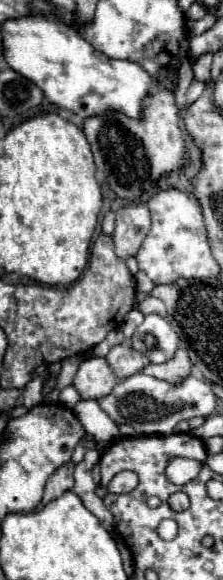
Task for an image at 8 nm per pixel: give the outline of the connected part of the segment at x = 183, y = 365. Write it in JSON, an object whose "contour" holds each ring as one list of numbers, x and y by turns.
{"contour":[[179,348,177,354,169,362,149,364,143,368,143,372,149,376,155,376,159,380,167,380,169,384,181,384,181,380,191,374,191,362,189,362,187,352,183,348]]}

